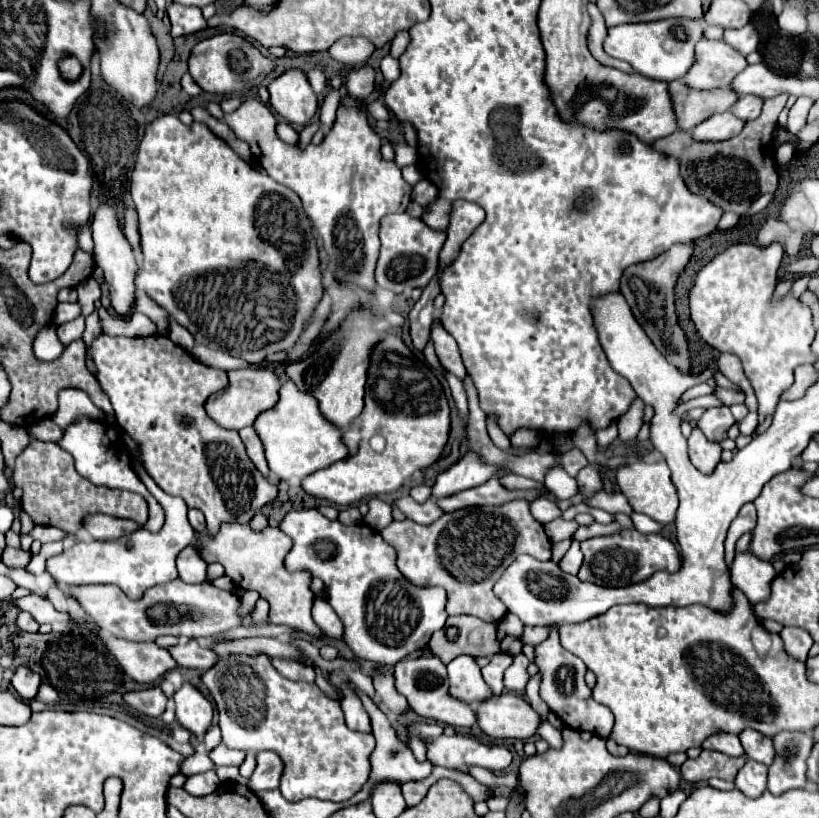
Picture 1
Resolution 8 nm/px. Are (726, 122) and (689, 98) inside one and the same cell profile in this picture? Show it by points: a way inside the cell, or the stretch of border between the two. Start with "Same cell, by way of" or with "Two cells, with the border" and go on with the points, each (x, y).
Two cells, with the border (692, 131), (698, 124), (707, 120), (710, 116), (731, 111)

